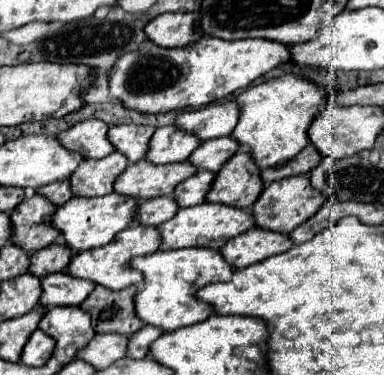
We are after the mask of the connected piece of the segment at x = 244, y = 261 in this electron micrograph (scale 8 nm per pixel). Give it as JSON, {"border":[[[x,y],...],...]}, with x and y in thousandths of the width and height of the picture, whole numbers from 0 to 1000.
{"border":[[[661,605],[651,616],[599,637],[578,659],[578,680],[609,717],[630,717],[630,712],[651,712],[672,696],[688,696],[703,680],[750,669],[760,653],[766,653],[766,643],[755,637],[755,627]]]}

